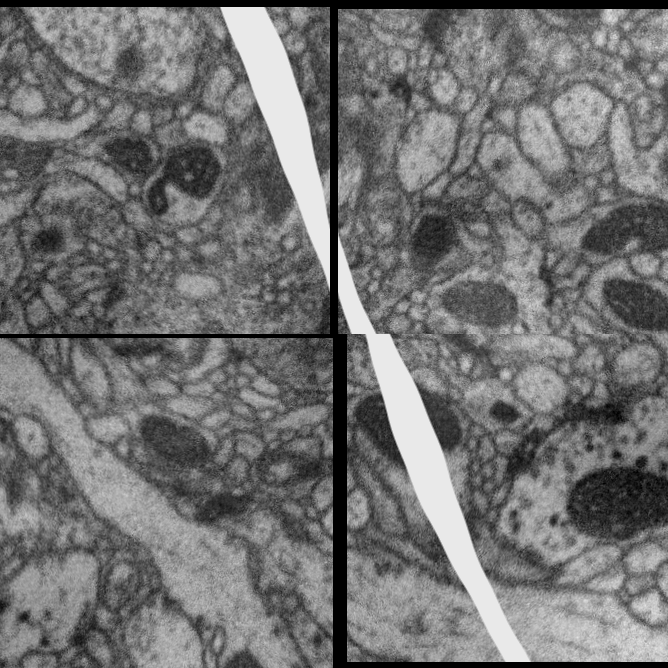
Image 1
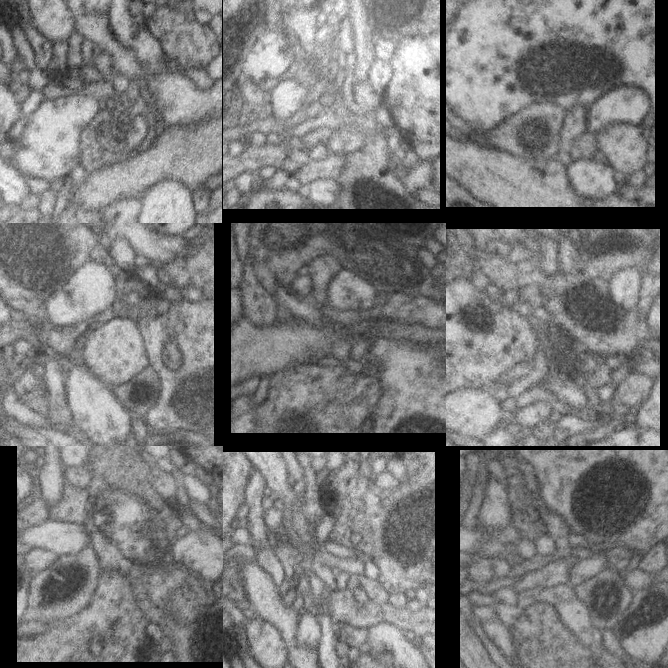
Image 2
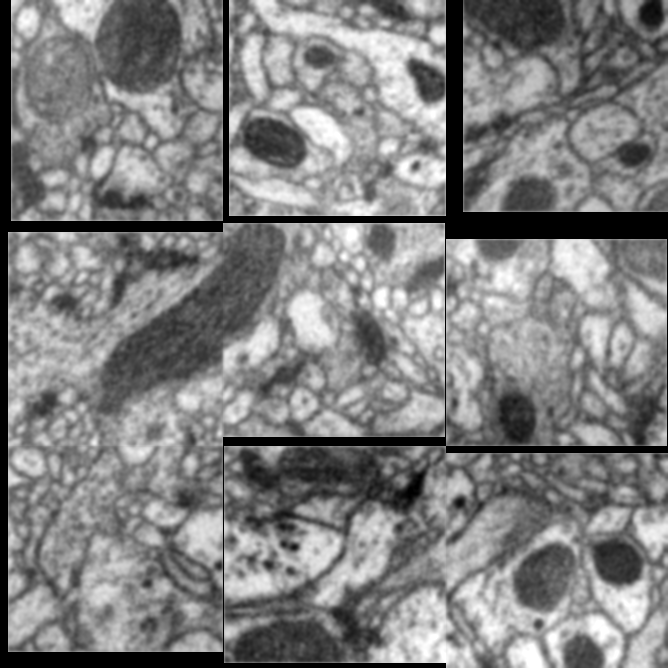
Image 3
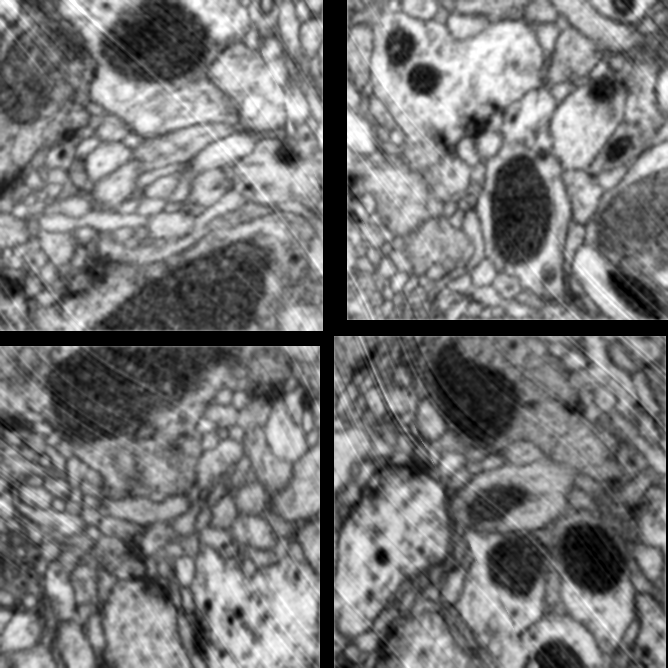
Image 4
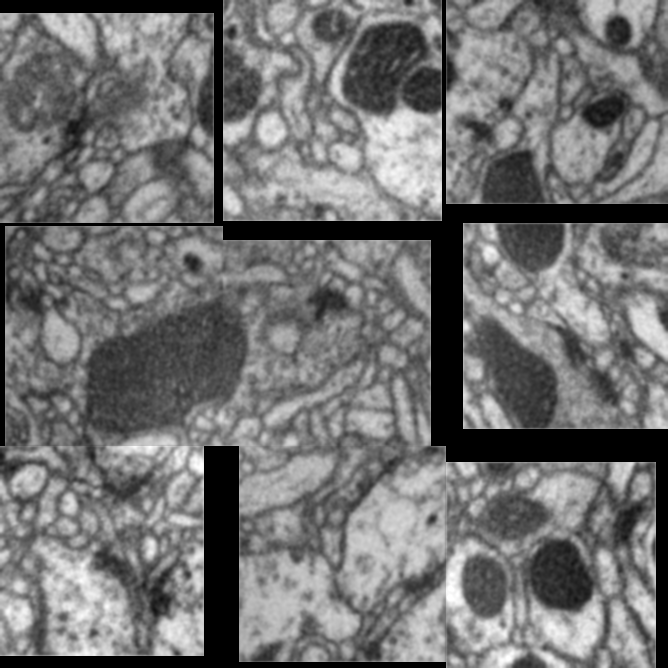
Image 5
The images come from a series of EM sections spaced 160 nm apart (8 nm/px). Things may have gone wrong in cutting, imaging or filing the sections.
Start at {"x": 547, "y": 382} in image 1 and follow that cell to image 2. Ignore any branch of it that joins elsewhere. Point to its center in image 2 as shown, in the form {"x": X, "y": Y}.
{"x": 471, "y": 413}

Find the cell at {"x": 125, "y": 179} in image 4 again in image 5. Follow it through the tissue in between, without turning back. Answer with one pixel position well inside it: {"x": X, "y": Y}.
{"x": 92, "y": 218}

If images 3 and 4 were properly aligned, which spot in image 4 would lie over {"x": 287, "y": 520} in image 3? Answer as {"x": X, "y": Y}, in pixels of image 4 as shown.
{"x": 283, "y": 556}

